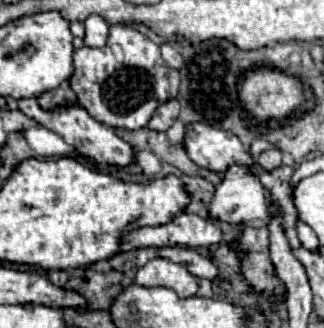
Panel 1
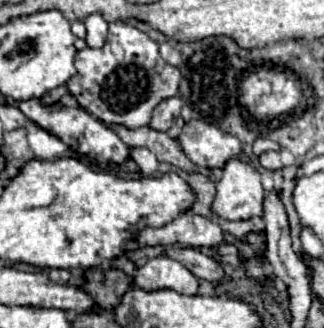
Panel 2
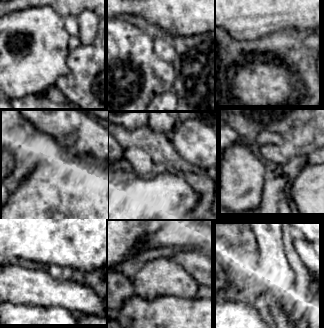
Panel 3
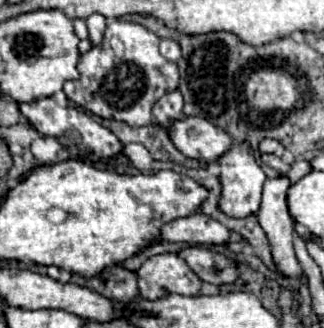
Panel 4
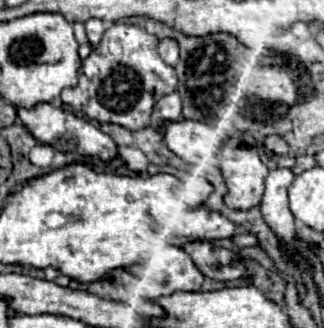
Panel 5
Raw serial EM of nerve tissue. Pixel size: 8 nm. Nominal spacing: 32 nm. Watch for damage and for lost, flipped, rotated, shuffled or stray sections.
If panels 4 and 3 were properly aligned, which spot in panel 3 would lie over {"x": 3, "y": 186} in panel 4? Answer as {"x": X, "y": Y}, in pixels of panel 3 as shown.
{"x": 8, "y": 189}

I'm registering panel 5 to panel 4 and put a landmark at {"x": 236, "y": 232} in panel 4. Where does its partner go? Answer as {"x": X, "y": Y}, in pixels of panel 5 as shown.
{"x": 238, "y": 228}

